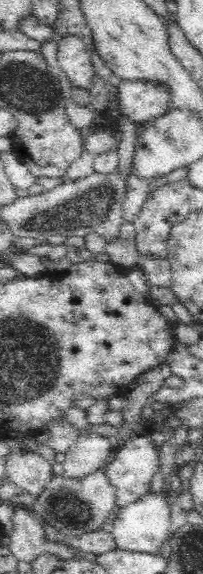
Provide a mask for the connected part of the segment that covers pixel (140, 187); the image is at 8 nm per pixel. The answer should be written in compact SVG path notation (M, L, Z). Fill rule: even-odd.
M134 172L128 176L127 195L122 203L122 224L133 223L138 218L156 180L158 180L158 176L142 178Z

